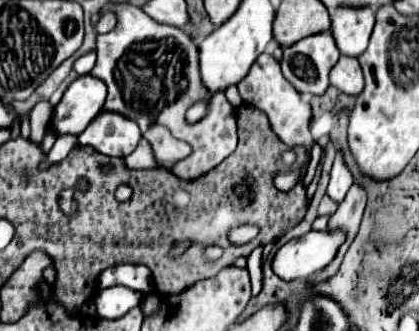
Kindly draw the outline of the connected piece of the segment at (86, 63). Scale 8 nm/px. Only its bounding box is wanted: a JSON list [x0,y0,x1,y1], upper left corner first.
[73,50,97,75]

